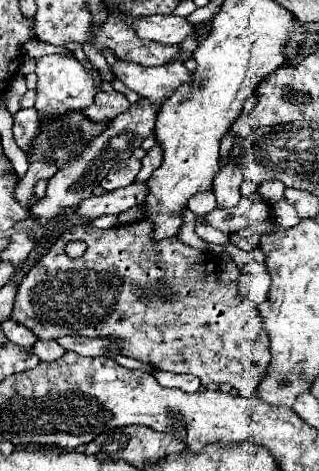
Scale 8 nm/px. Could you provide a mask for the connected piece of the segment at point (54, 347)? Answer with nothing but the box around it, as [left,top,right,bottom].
[33,341,65,361]

